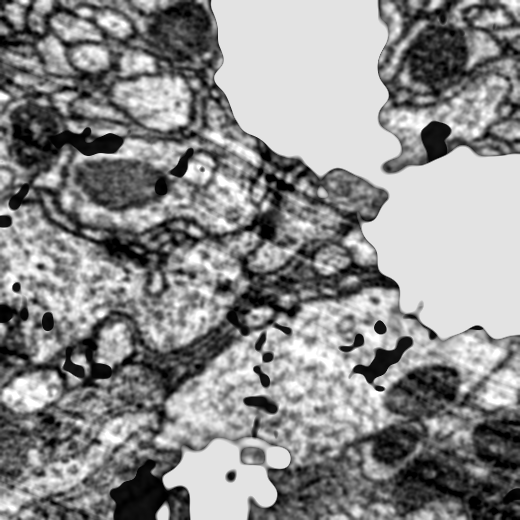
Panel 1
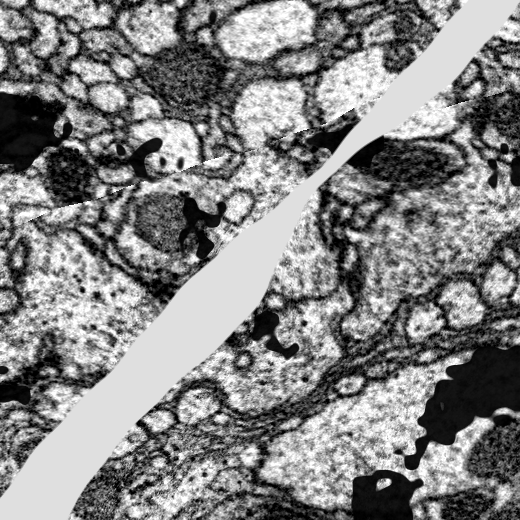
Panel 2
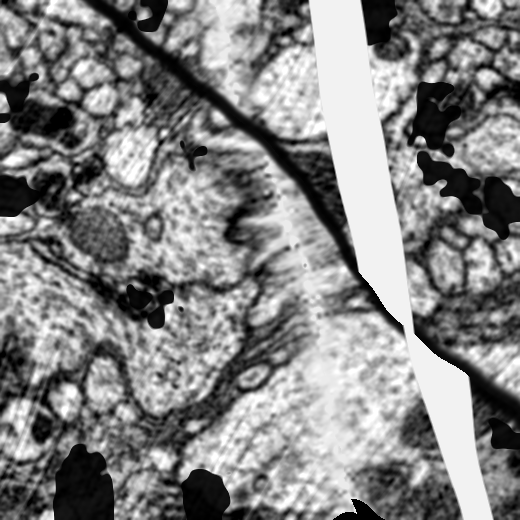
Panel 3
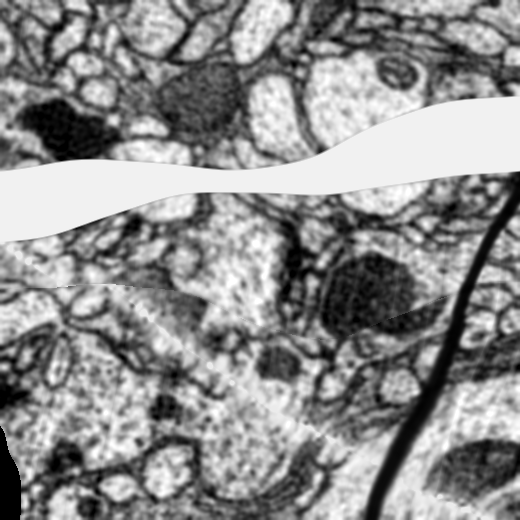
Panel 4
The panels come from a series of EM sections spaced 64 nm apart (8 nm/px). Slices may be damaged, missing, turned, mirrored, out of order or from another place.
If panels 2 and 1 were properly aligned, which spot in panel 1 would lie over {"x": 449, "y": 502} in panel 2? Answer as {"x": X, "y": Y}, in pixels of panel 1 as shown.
{"x": 375, "y": 439}

